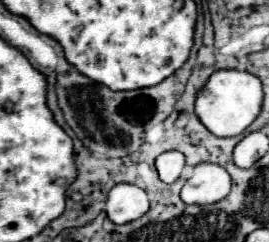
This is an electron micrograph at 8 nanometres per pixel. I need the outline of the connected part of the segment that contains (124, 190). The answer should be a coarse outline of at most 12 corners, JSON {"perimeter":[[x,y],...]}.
{"perimeter":[[133,184],[109,190],[105,212],[127,224],[149,210],[147,192]]}

